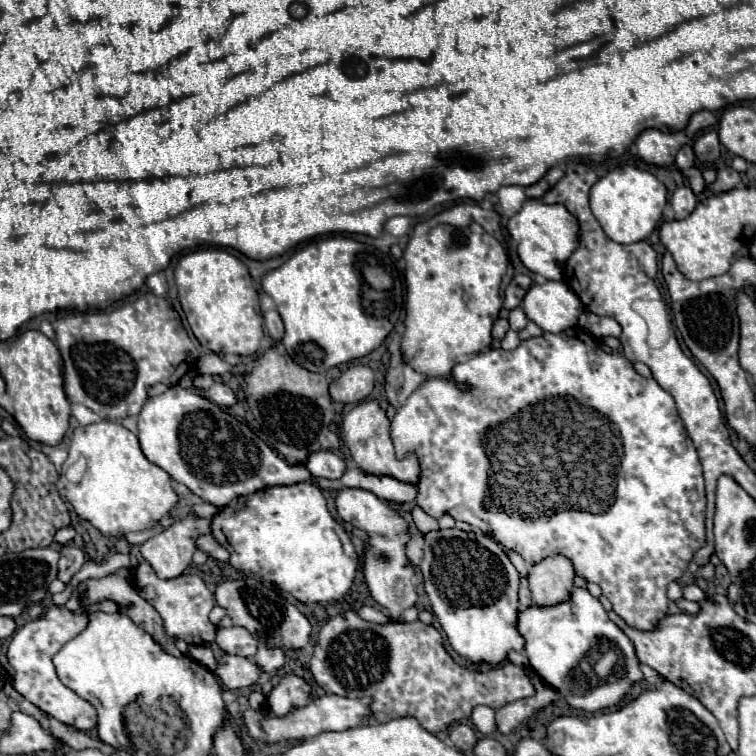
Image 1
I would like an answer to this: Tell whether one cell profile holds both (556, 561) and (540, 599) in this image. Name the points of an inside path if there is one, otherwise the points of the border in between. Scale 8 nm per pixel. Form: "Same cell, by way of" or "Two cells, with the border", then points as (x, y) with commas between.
Same cell, by way of (539, 592)

